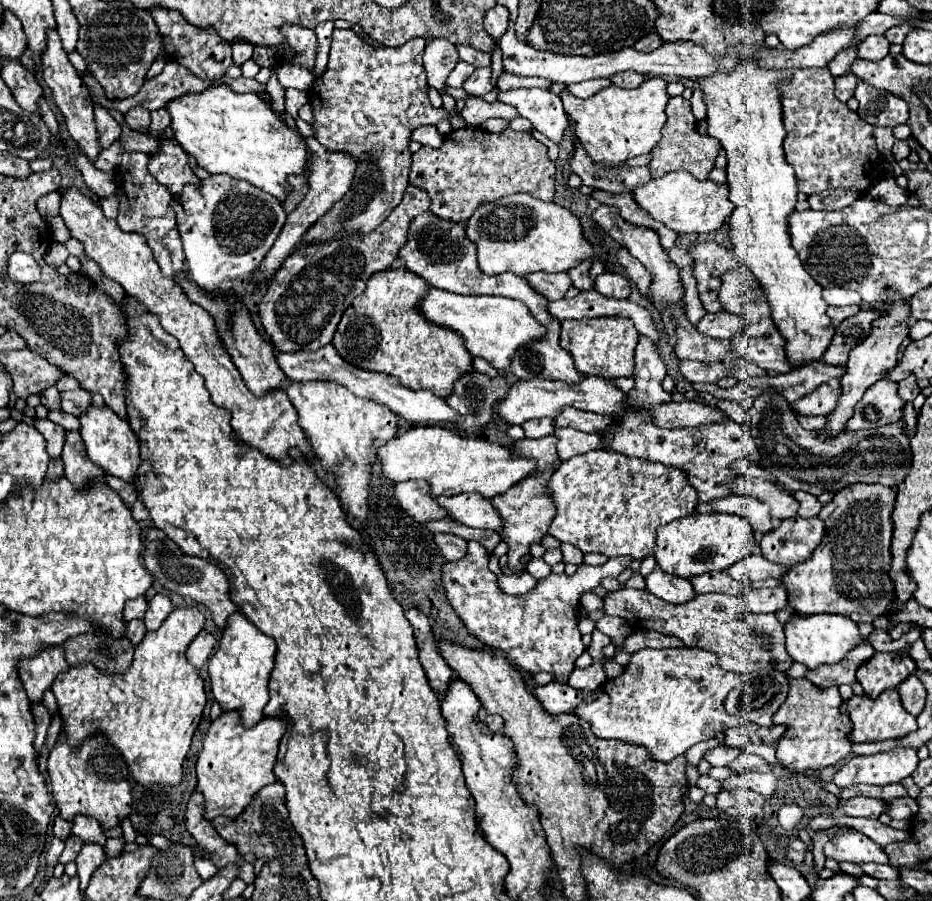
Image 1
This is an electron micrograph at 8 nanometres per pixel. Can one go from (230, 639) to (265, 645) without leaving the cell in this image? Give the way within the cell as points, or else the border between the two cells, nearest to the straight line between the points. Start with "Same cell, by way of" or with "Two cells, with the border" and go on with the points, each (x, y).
Same cell, by way of (228, 632)

